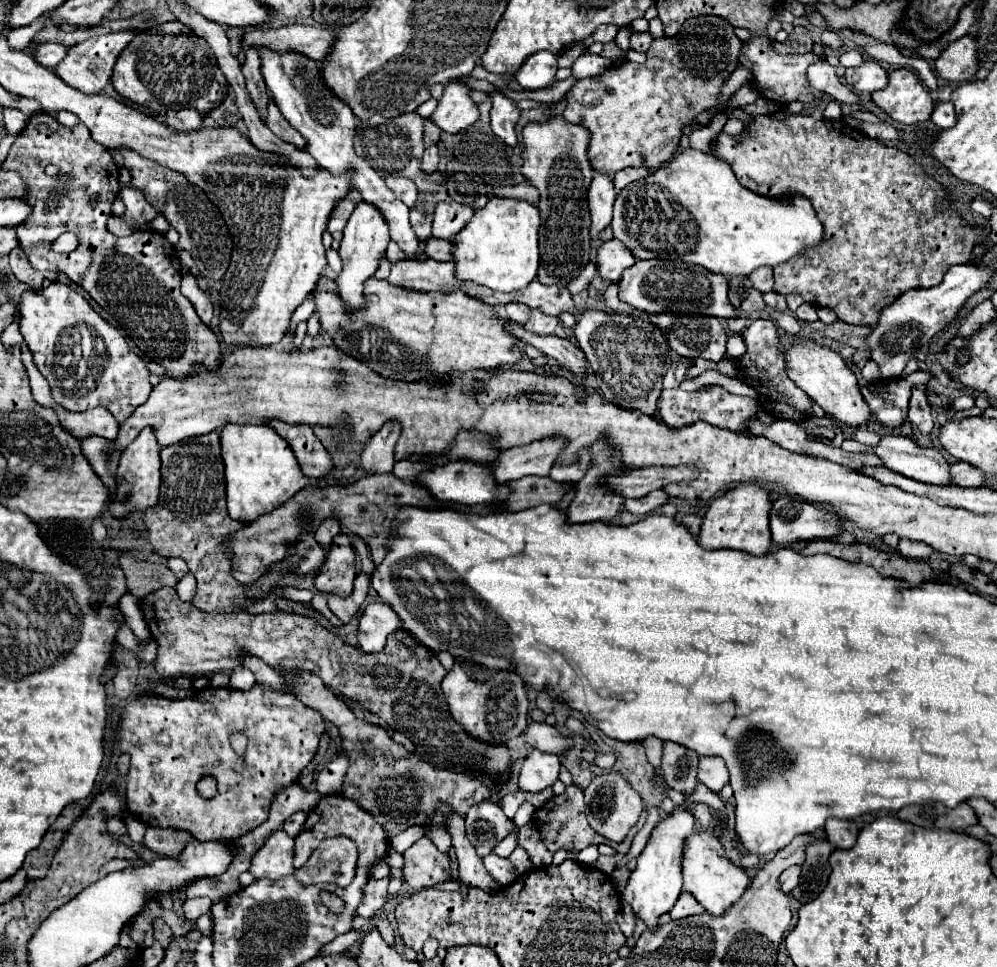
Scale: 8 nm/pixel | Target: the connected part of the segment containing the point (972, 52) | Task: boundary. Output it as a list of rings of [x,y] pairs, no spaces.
[[[964,35],[958,41],[950,43],[950,47],[946,47],[934,63],[936,75],[950,83],[962,83],[972,79],[978,67],[980,65],[976,57],[976,41],[970,35]]]

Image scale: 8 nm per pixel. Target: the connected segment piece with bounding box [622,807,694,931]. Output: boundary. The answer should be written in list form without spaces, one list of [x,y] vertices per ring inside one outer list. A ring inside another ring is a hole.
[[[676,807],[674,815],[660,821],[660,825],[654,829],[646,849],[638,857],[636,871],[632,871],[630,881],[628,881],[626,889],[622,891],[624,901],[630,903],[634,915],[640,921],[644,921],[648,931],[658,929],[658,919],[674,907],[678,895],[682,893],[682,865],[680,865],[680,859],[682,859],[684,839],[692,833],[692,829],[694,829],[694,817],[690,815],[688,809]]]

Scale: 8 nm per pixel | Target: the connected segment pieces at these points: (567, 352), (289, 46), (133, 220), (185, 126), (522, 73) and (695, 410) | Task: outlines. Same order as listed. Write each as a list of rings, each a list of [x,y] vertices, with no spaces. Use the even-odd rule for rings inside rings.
[[[508,321],[506,325],[520,341],[524,343],[530,343],[534,345],[536,349],[540,349],[546,357],[552,357],[560,363],[560,367],[568,369],[572,375],[576,375],[578,379],[584,379],[586,377],[586,371],[588,371],[588,363],[586,363],[586,357],[584,353],[568,339],[562,339],[558,335],[548,335],[548,337],[536,337],[532,333],[528,333],[522,325],[518,323],[512,323]]]
[[[286,25],[278,29],[248,29],[242,35],[242,49],[272,49],[274,53],[304,53],[314,61],[322,61],[332,47],[334,35],[320,25]]]
[[[124,189],[124,205],[126,211],[120,217],[134,229],[146,229],[146,225],[158,215],[158,211],[144,199],[144,193],[136,189]]]
[[[196,109],[182,111],[166,111],[166,125],[176,131],[196,131],[202,127],[202,115]]]
[[[540,51],[526,59],[526,63],[516,73],[516,81],[526,91],[548,89],[548,87],[552,87],[552,83],[556,79],[556,71],[558,71],[556,55],[552,55],[548,51]]]
[[[704,387],[700,391],[682,391],[678,389],[664,389],[660,403],[658,403],[658,413],[660,413],[660,421],[664,421],[664,425],[668,427],[684,427],[684,425],[692,425],[696,421],[706,421],[710,425],[722,427],[722,429],[732,429],[734,433],[746,433],[748,435],[748,423],[750,419],[756,415],[758,409],[758,401],[750,399],[750,397],[742,397],[742,395],[732,395],[722,387]]]

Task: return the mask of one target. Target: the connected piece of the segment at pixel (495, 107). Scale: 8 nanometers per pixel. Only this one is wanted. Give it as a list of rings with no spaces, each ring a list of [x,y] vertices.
[[[494,91],[492,95],[492,131],[510,147],[518,145],[516,139],[516,121],[520,117],[520,111],[516,109],[516,103],[512,99],[506,99],[502,93]]]

